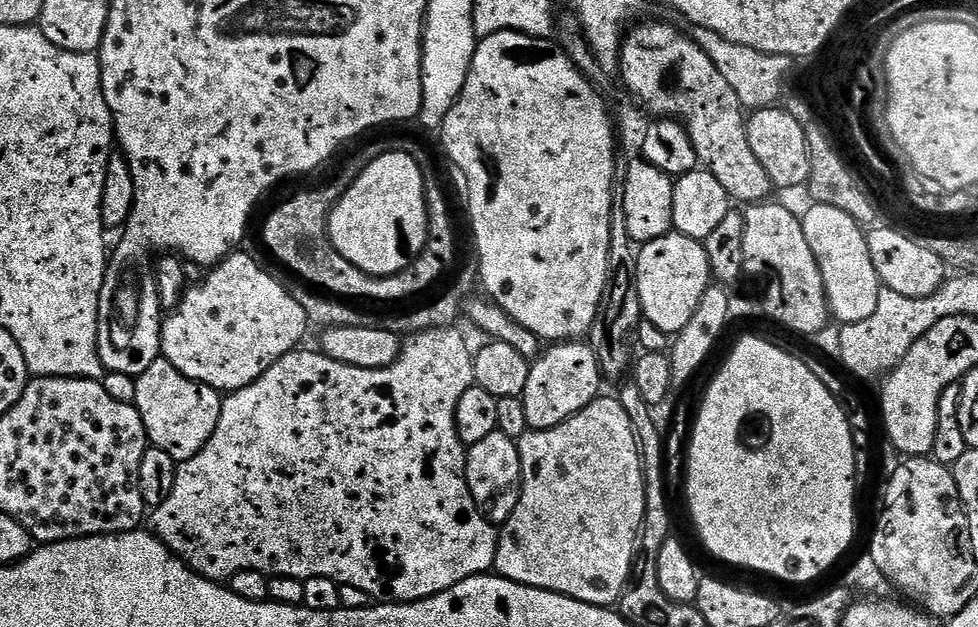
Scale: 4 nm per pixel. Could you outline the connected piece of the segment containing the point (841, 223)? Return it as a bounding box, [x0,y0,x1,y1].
[802,203,882,325]

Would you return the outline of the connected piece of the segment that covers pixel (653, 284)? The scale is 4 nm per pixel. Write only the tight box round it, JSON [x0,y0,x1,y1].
[637,230,712,334]

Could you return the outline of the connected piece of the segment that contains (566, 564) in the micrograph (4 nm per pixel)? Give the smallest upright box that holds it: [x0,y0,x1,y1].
[494,395,646,608]

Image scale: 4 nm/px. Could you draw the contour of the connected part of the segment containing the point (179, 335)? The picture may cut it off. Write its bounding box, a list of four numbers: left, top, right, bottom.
[159,250,310,394]

